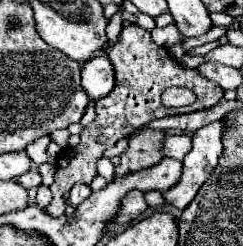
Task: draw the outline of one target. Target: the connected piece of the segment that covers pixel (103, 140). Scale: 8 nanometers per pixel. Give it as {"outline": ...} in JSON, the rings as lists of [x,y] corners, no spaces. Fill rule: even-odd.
{"outline":[[[128,25],[120,31],[120,37],[116,43],[106,43],[104,51],[108,59],[114,65],[114,77],[116,85],[114,89],[96,101],[96,119],[86,125],[80,133],[80,143],[78,147],[66,147],[60,151],[58,161],[56,161],[56,175],[54,183],[50,185],[52,189],[52,203],[46,207],[46,213],[52,217],[60,217],[66,211],[66,201],[64,195],[72,189],[76,183],[90,185],[92,179],[98,175],[96,173],[96,163],[104,155],[108,147],[112,147],[118,139],[128,137],[134,129],[140,129],[152,119],[160,117],[170,117],[170,115],[182,115],[182,113],[192,113],[192,111],[202,111],[208,107],[214,107],[224,91],[216,83],[204,79],[196,69],[182,67],[166,47],[160,47],[152,41],[148,31],[142,31],[138,25]],[[170,87],[186,87],[196,93],[194,105],[180,107],[180,109],[170,109],[162,105],[162,93]]]}

